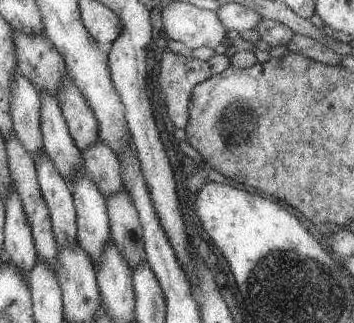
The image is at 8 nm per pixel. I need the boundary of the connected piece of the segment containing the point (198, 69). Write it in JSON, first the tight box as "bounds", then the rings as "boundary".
{"bounds":[158,50,231,130],"boundary":[[[166,50],[164,57],[160,61],[158,79],[160,79],[159,85],[164,93],[166,108],[168,109],[168,115],[171,121],[174,121],[178,127],[186,130],[188,123],[191,121],[190,105],[192,103],[192,95],[195,87],[207,79],[212,79],[215,75],[220,75],[220,73],[226,71],[230,66],[231,57],[228,55],[214,55],[207,61],[203,61],[191,56],[182,56],[178,55],[178,53],[172,53],[172,51]]]}

